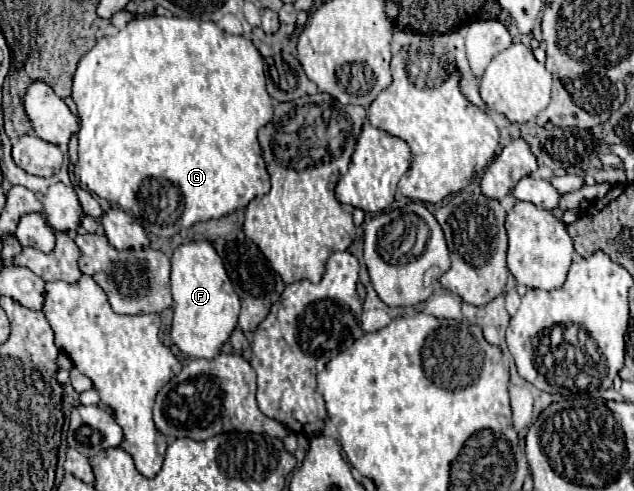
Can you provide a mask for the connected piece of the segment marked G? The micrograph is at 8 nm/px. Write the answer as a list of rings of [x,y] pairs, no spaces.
[[[147,17],[131,21],[125,29],[121,29],[113,37],[103,37],[95,43],[95,47],[79,61],[75,79],[73,79],[73,101],[79,109],[81,127],[78,136],[78,161],[76,173],[83,185],[99,197],[111,201],[113,205],[129,211],[139,221],[151,223],[151,233],[157,237],[173,237],[175,231],[189,229],[199,221],[219,219],[223,215],[233,213],[239,207],[247,207],[247,203],[255,197],[263,197],[269,189],[269,173],[265,169],[265,161],[261,159],[261,147],[257,141],[257,131],[267,125],[273,117],[271,97],[265,91],[265,73],[263,73],[263,57],[255,49],[255,45],[237,35],[229,35],[219,29],[213,21],[195,21],[195,19],[179,19],[179,17]]]

